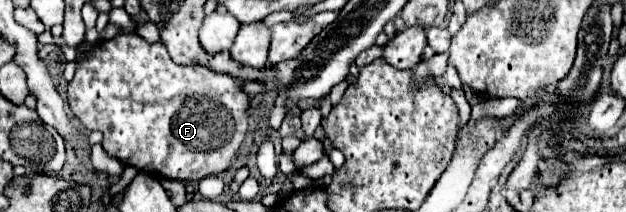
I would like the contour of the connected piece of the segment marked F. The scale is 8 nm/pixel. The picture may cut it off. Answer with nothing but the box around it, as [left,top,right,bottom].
[68,34,248,182]

